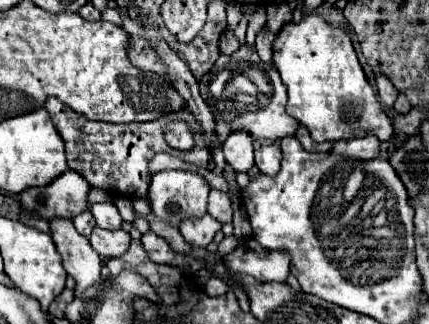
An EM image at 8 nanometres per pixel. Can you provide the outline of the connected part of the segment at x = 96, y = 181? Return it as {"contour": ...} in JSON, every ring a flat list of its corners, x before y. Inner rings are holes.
{"contour":[[47,98,45,108,61,134,65,142,65,154,67,154,67,164,71,170,79,172,93,188,101,188,113,196,119,198,147,198,147,188,151,182,151,172,149,172,149,162,157,152,167,152,173,154,185,162,193,162,197,166,207,166,211,152,207,152,203,138,199,136,199,128,195,128,195,120,191,118,191,112,187,108,179,110,175,114,164,116,163,120,153,120,151,124,111,124,111,122,95,122,89,120,83,114,77,114,75,110,67,108,59,98],[172,120,184,120,189,124,195,136,195,146,191,150,177,150,171,148,165,140,163,128]]}

